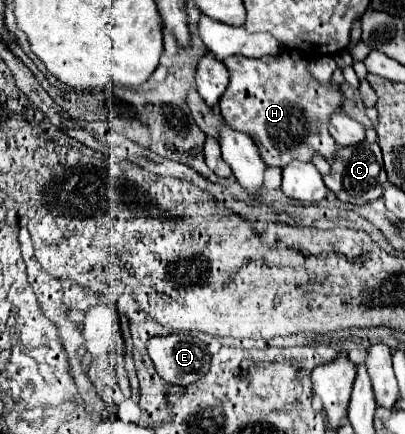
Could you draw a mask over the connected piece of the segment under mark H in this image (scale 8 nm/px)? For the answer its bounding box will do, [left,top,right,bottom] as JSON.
[219,51,343,169]

